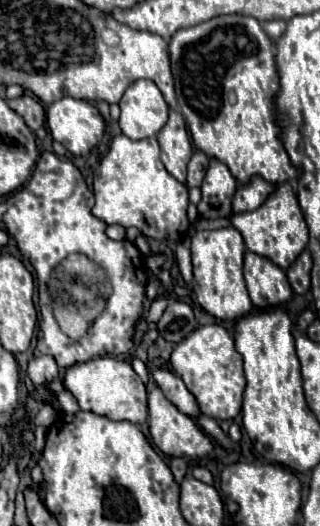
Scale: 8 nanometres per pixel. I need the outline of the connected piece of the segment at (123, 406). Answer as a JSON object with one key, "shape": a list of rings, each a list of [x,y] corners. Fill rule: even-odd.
{"shape":[[[103,356],[89,362],[71,366],[63,378],[65,388],[77,398],[81,410],[107,416],[111,420],[129,420],[133,424],[143,424],[147,420],[147,390],[141,378],[133,372],[131,364],[119,358]]]}

